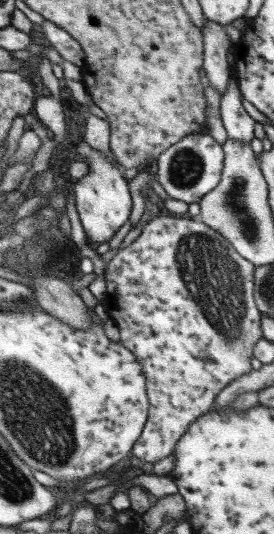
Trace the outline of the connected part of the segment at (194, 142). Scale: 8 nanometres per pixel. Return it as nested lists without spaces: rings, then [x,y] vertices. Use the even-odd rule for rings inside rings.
[[[206,131],[192,132],[162,150],[156,162],[156,180],[162,190],[168,197],[189,205],[198,202],[218,184],[223,167],[223,152],[221,146]]]

